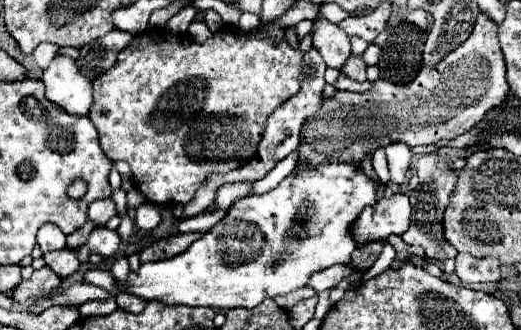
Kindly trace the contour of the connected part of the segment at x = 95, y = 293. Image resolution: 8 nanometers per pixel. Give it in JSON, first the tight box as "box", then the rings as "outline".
{"box":[30,283,110,313],"outline":[[[76,283],[72,287],[68,287],[64,293],[58,293],[58,295],[52,295],[52,297],[44,297],[40,299],[36,305],[30,307],[32,313],[40,313],[52,305],[82,305],[86,301],[92,301],[92,299],[106,299],[110,297],[104,289],[96,287],[96,285],[90,285],[90,283]]]}

